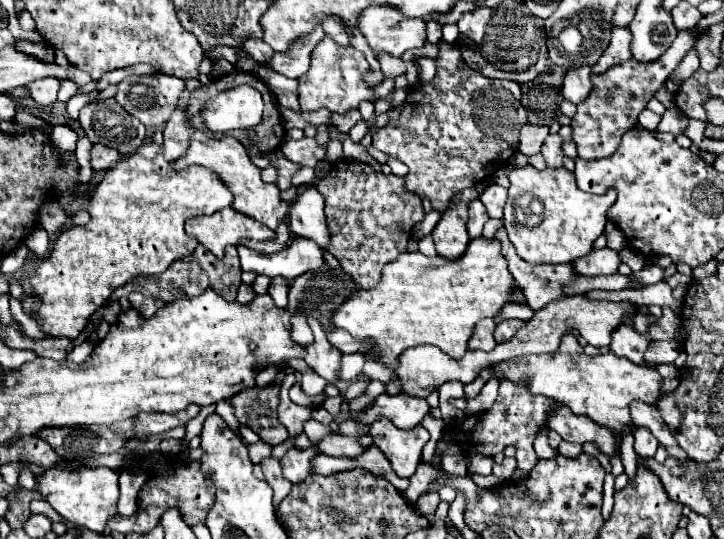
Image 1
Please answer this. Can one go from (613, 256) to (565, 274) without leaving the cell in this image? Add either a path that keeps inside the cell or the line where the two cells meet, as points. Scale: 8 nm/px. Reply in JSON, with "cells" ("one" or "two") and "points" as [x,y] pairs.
{"cells":"two","points":[[572,263],[572,266],[575,268],[575,271],[579,275],[586,275],[587,277],[612,275],[613,273],[617,272]]}

